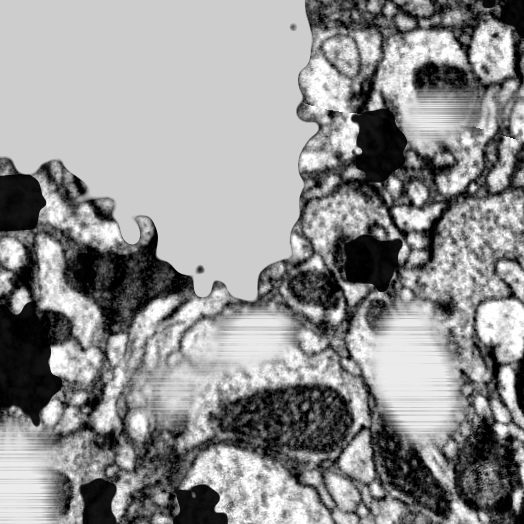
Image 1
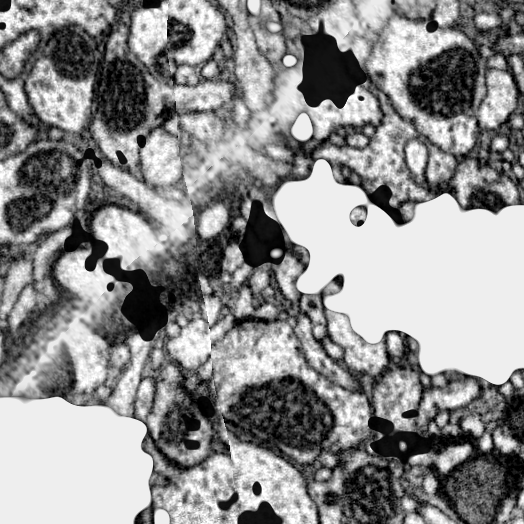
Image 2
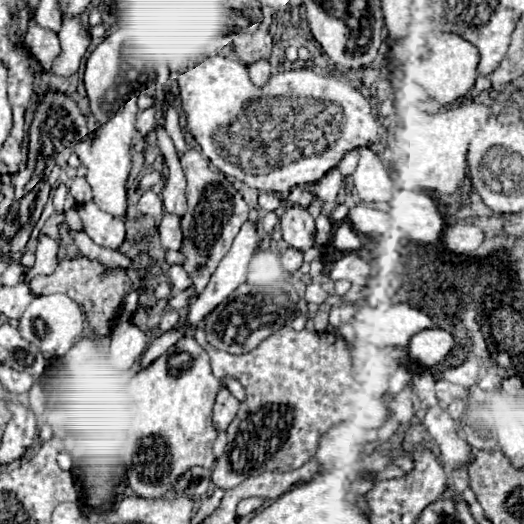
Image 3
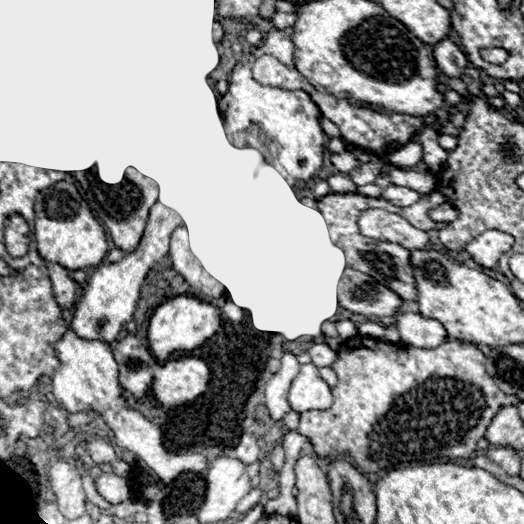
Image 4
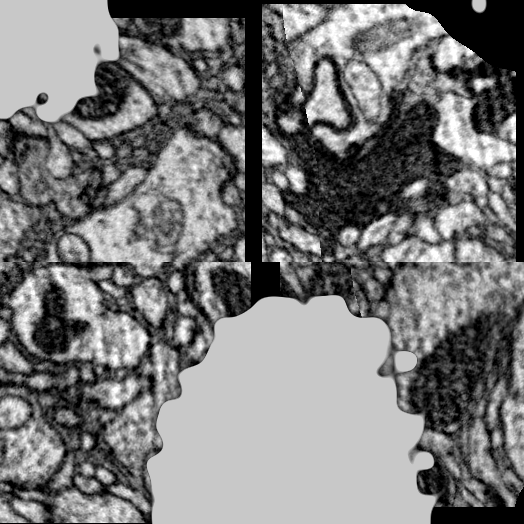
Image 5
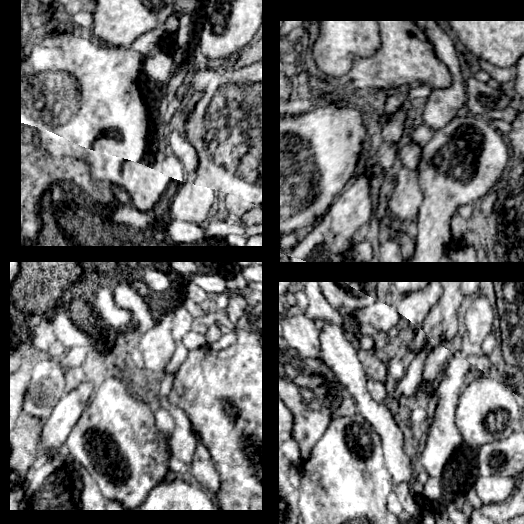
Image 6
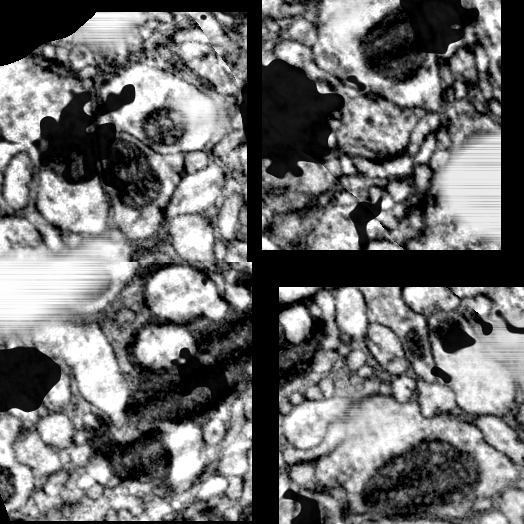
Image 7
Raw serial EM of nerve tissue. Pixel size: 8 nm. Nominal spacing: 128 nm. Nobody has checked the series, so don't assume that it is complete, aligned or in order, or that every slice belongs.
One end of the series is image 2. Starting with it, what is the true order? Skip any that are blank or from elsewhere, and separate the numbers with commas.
2, 7, 4, 1, 5, 3, 6

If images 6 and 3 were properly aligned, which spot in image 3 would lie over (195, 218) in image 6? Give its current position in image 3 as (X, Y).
(374, 208)

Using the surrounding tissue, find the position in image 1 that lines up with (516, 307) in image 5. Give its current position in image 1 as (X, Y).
(215, 443)

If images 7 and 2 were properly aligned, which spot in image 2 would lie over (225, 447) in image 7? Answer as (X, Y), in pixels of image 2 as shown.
(119, 384)

